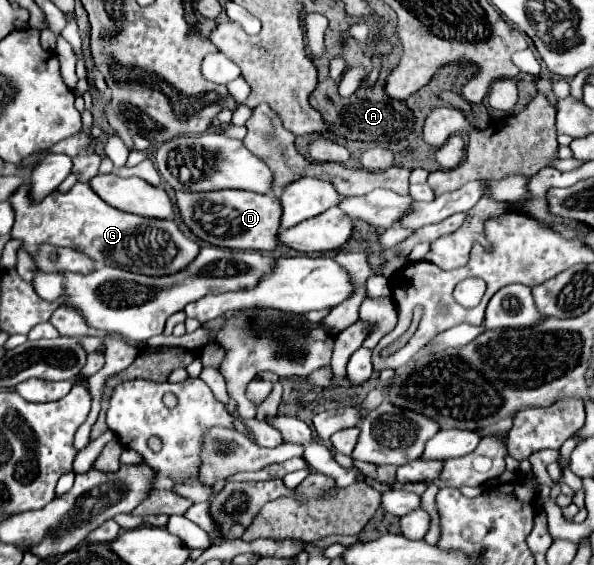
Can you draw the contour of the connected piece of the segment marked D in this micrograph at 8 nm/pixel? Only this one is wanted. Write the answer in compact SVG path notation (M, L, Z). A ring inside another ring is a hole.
M243 190L175 192L175 196L181 220L201 242L233 250L275 250L281 206L273 196Z

